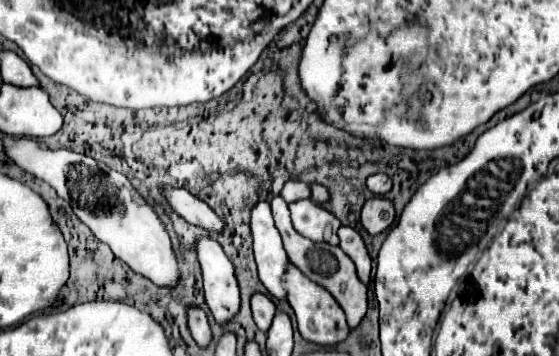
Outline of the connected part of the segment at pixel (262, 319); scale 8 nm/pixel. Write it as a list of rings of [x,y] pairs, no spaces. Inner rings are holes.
[[[254,294],[252,296],[252,314],[254,314],[254,322],[262,332],[268,332],[272,318],[276,314],[276,304],[264,296],[264,294]]]

